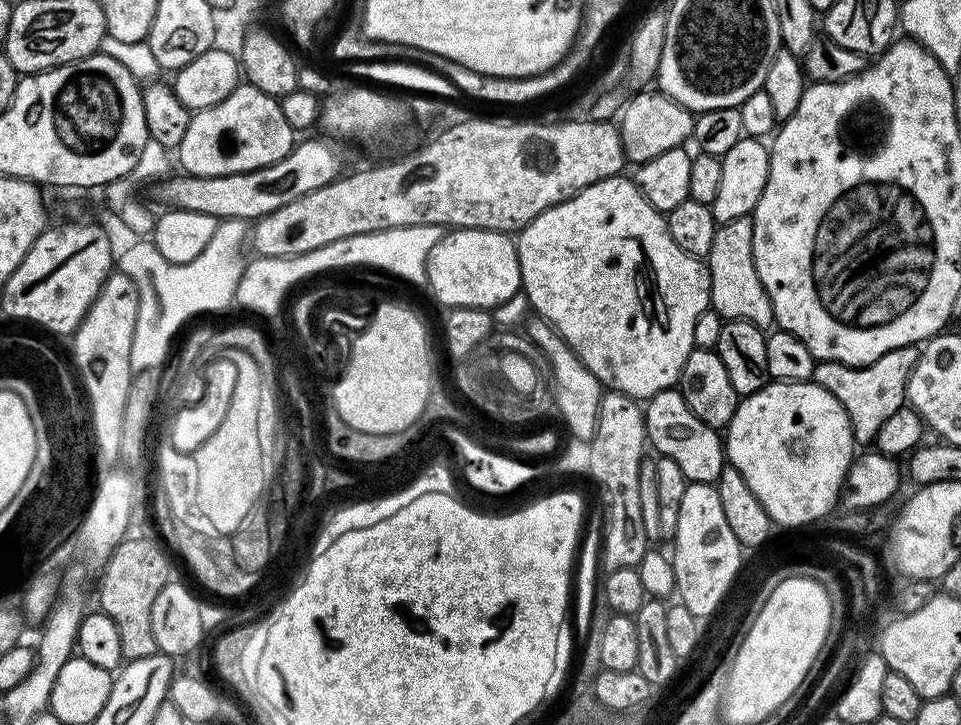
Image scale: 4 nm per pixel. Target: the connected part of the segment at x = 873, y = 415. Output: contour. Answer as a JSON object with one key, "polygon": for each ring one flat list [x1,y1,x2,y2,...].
{"polygon":[[915,347,890,350,865,368,852,368,842,362,821,360,814,366,811,383,822,386,827,392,834,394,834,398,838,398,852,423,853,441,857,445,871,445,882,424,906,404,907,382,917,355]]}

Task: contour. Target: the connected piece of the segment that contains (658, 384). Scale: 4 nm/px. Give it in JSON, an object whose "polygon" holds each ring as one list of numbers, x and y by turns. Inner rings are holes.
{"polygon":[[619,175,600,180,594,186,586,186,586,190,582,190,574,198,538,214,538,218,534,218,534,222,530,222,525,228,520,229,515,237,516,253,520,263,522,292,523,295,528,295,528,300,532,303,533,310,536,311,533,313,547,324,551,324,552,329,575,350,576,357,588,367,590,374,594,374,594,378,600,380,605,389,611,390,613,393,624,393,633,401,644,402,648,397,673,387,679,381,684,363,687,362,692,350,696,348,694,322,698,322,698,318,703,312,709,311,712,295,705,261,686,254,686,250,682,250,682,246,678,246,678,242,674,242,674,238,670,238,665,213,650,206,650,202,646,202,646,198,631,179,624,179,623,175]]}

